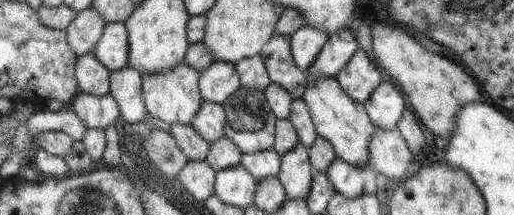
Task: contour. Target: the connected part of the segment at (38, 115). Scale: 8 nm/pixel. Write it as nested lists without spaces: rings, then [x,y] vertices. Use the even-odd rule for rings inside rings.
[[[67,108],[60,111],[39,109],[28,120],[31,140],[37,140],[37,134],[41,132],[65,132],[75,141],[83,141],[88,128],[83,119],[73,110]]]

